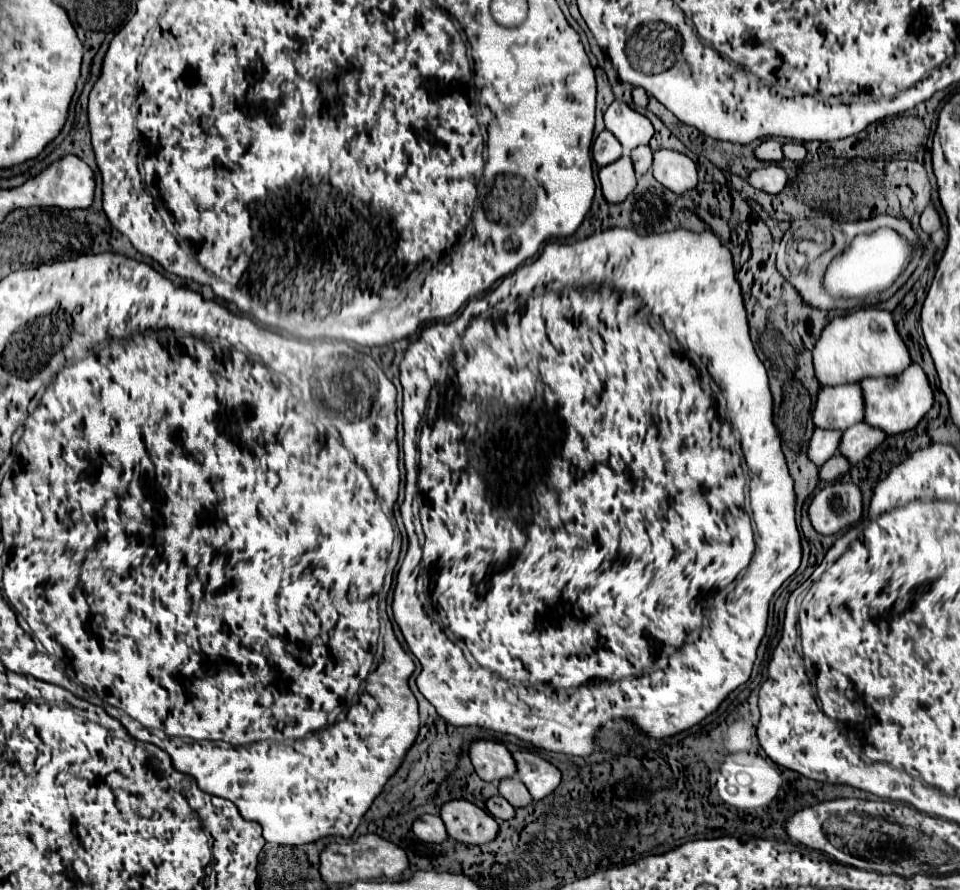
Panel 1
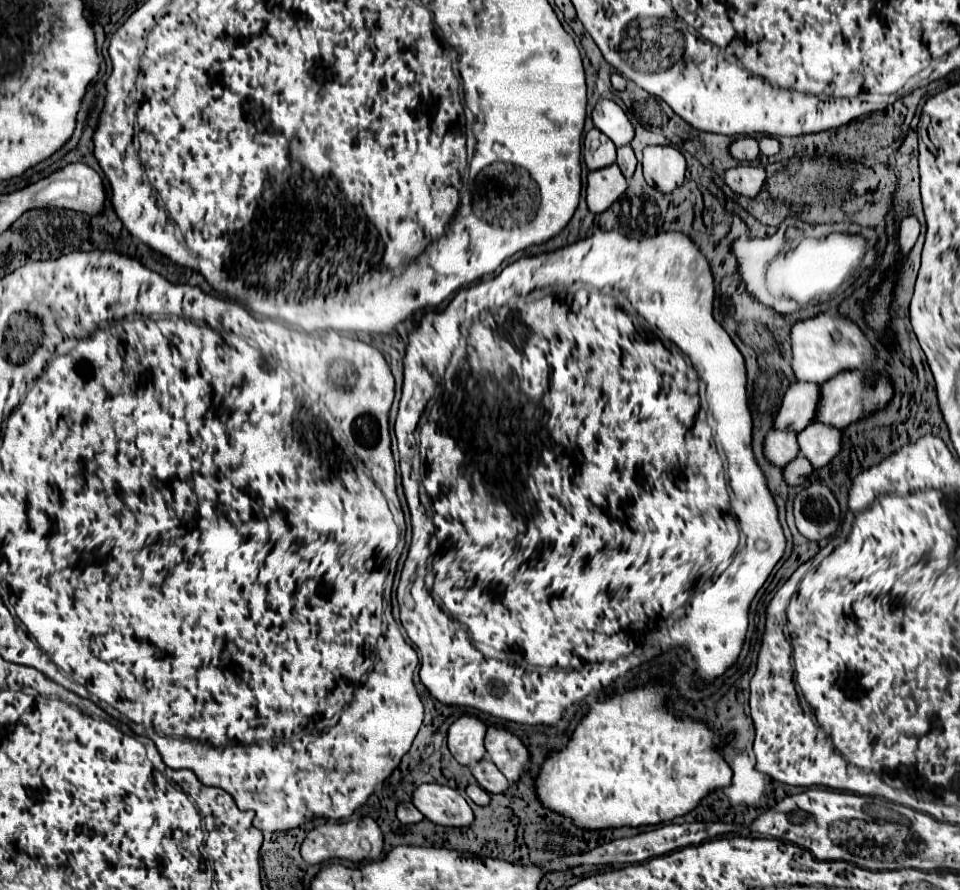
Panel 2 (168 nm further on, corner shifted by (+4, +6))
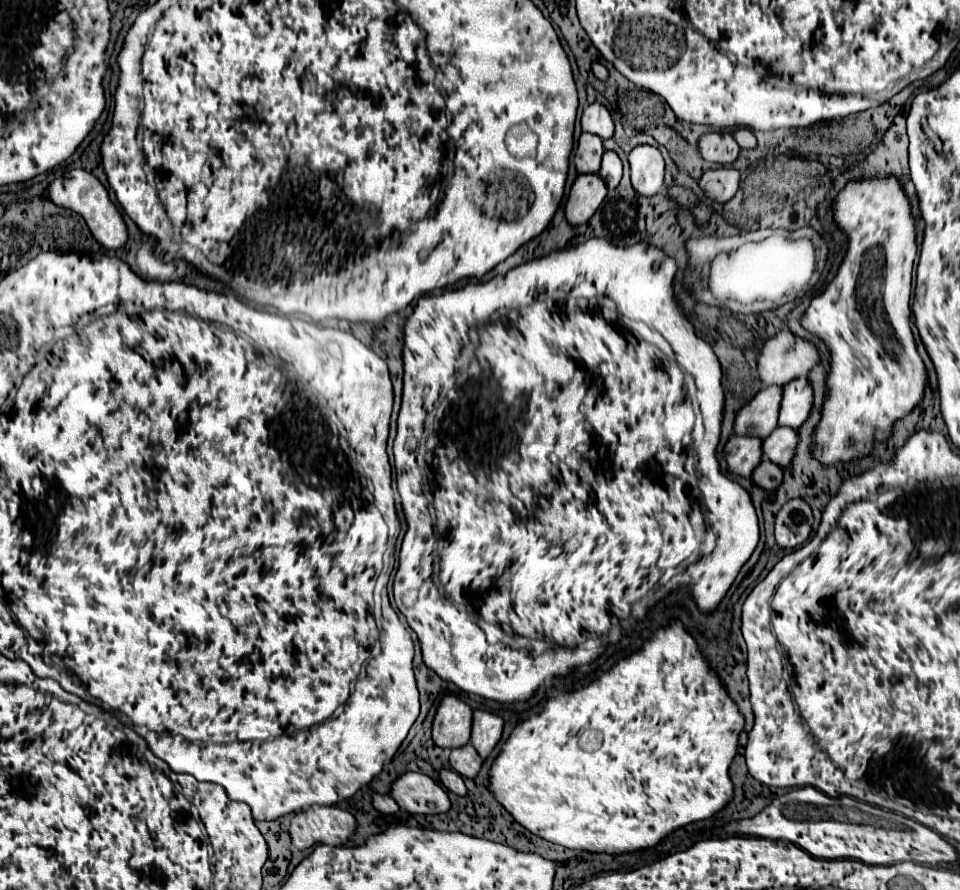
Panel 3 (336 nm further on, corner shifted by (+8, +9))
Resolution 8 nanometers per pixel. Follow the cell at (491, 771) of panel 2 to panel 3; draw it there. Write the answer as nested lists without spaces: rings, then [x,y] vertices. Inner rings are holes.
[[[463,746],[457,750],[451,750],[449,756],[449,764],[455,772],[459,772],[463,778],[477,778],[477,774],[481,772],[483,760],[477,754],[477,750],[473,750],[473,746]]]

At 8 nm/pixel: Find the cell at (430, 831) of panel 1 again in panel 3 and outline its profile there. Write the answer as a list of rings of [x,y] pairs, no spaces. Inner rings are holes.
[[[375,794],[373,796],[373,806],[379,812],[383,812],[383,814],[397,814],[399,812],[399,804],[391,796],[379,796],[379,794]]]

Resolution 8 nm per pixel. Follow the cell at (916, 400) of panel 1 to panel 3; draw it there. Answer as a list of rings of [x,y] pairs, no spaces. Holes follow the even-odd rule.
[[[797,378],[783,386],[785,398],[781,404],[779,426],[789,426],[799,430],[811,416],[813,410],[813,386],[807,378]]]

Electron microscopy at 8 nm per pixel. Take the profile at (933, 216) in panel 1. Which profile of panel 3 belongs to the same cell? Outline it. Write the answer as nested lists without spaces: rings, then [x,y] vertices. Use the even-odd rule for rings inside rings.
[[[871,178],[849,182],[837,196],[833,208],[835,222],[849,234],[849,248],[839,268],[839,274],[827,286],[825,292],[811,300],[801,324],[817,334],[831,350],[831,372],[827,378],[829,398],[819,428],[815,430],[817,450],[815,456],[821,464],[835,464],[841,460],[853,460],[865,456],[873,448],[873,436],[877,430],[891,434],[893,424],[909,414],[923,398],[925,366],[915,350],[911,326],[909,326],[909,292],[911,292],[911,268],[917,256],[915,246],[915,222],[911,218],[911,206],[897,178]]]

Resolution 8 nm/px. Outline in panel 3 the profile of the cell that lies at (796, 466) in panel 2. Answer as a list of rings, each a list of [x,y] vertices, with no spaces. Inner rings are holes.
[[[765,458],[753,472],[753,482],[759,484],[763,490],[775,490],[783,482],[783,468]]]

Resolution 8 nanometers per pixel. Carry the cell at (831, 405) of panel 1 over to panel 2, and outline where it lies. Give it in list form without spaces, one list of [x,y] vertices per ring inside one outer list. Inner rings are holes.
[[[793,383],[785,391],[785,397],[773,419],[773,429],[781,431],[801,431],[813,423],[815,405],[819,401],[817,383]]]

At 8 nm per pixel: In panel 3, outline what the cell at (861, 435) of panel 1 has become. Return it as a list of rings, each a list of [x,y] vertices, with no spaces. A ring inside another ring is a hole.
[[[783,426],[773,430],[773,434],[763,440],[765,456],[771,462],[779,464],[779,466],[789,466],[791,464],[791,460],[797,454],[797,446],[799,446],[799,434],[797,434],[797,430],[783,428]]]

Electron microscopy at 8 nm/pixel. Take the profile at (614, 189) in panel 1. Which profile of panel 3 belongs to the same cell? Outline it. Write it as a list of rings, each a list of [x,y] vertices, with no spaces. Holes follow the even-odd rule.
[[[579,174],[565,206],[567,220],[573,226],[589,222],[605,200],[607,192],[607,182],[599,174]]]

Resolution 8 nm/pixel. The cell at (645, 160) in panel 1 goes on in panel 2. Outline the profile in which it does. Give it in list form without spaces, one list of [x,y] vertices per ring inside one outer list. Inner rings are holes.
[[[629,145],[617,149],[617,165],[619,165],[621,173],[625,173],[627,179],[633,175],[635,165],[637,165],[637,159],[635,159],[635,153],[633,153],[633,149]]]

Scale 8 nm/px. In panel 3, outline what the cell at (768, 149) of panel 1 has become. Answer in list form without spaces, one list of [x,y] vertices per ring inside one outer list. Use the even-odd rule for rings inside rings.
[[[709,132],[699,140],[699,152],[709,162],[729,166],[737,160],[741,148],[729,132]]]

